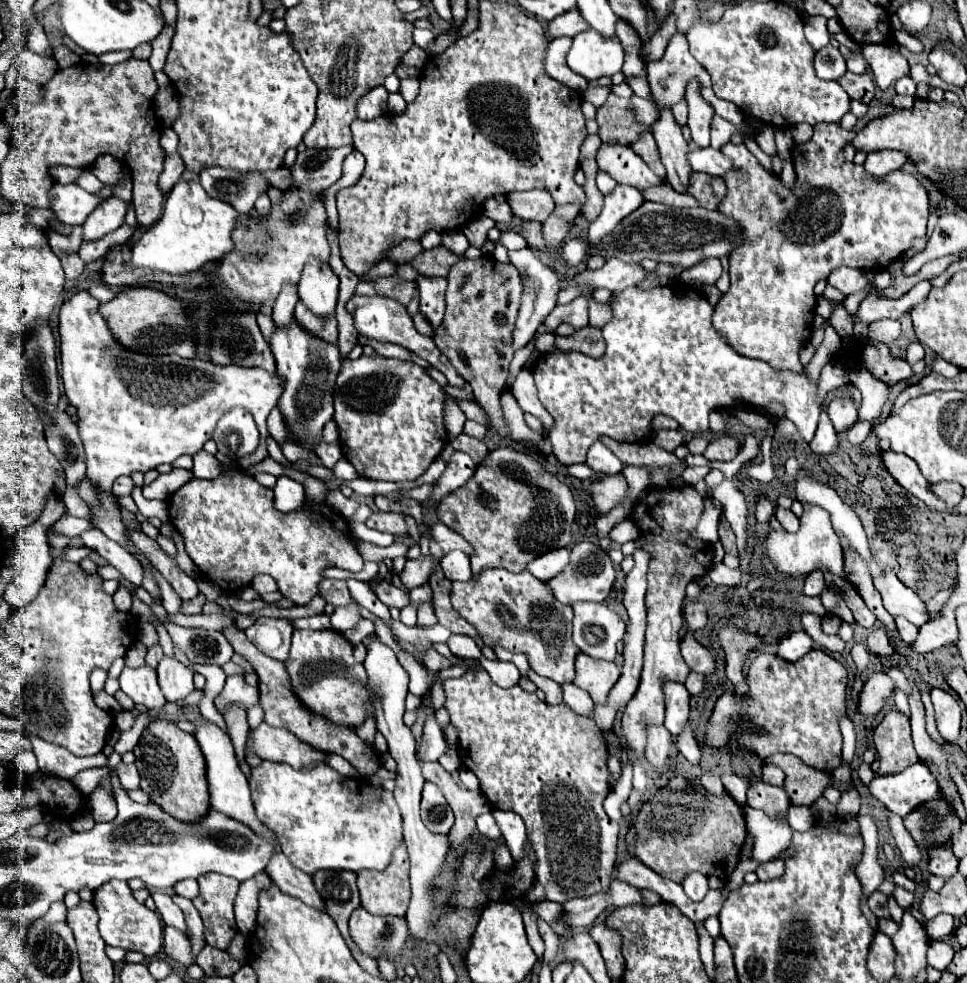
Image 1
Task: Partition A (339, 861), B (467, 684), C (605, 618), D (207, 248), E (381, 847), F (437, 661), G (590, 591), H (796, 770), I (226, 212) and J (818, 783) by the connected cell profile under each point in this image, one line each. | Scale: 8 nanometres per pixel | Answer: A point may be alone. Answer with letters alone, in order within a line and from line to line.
A E
B
C
D I
F
G
H J

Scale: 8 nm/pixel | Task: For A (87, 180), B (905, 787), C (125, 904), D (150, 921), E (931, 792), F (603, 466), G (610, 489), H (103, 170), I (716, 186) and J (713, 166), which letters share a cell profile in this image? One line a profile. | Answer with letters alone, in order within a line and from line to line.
A
B E
C D
F
G
H
I
J

